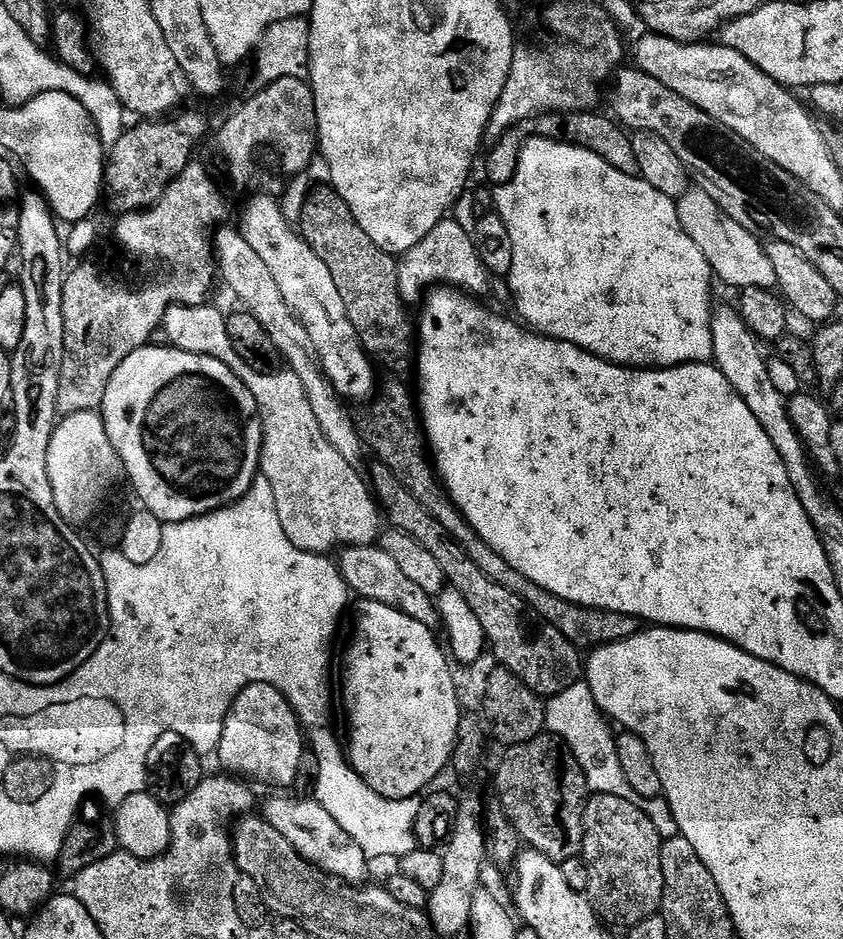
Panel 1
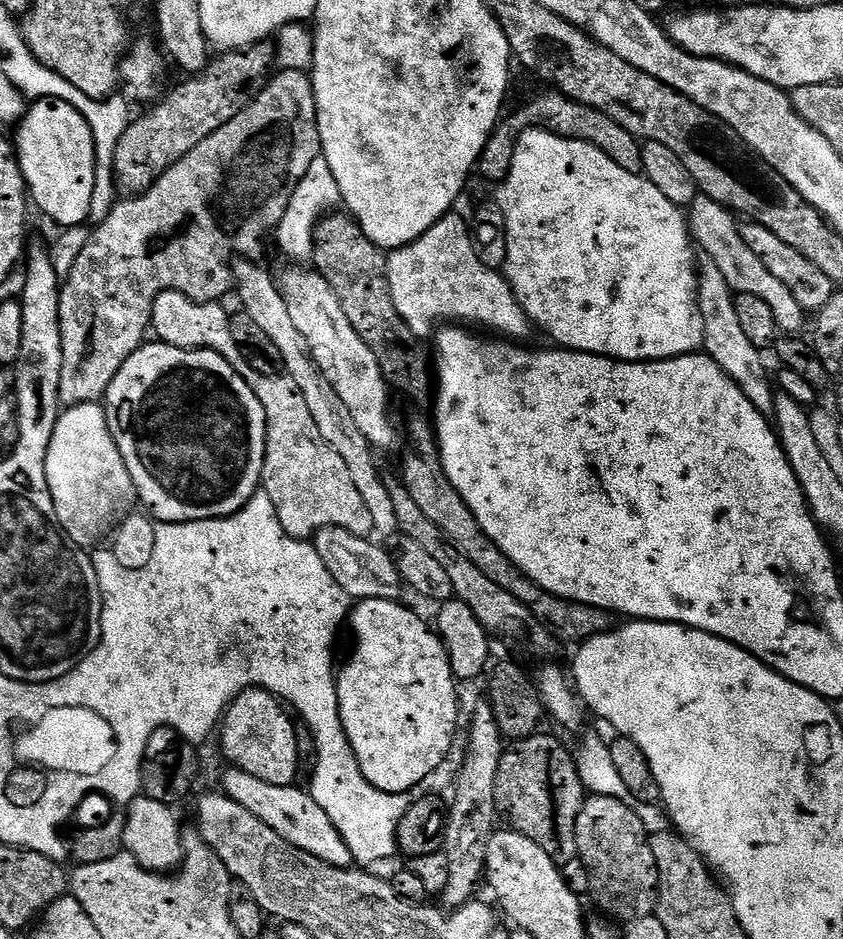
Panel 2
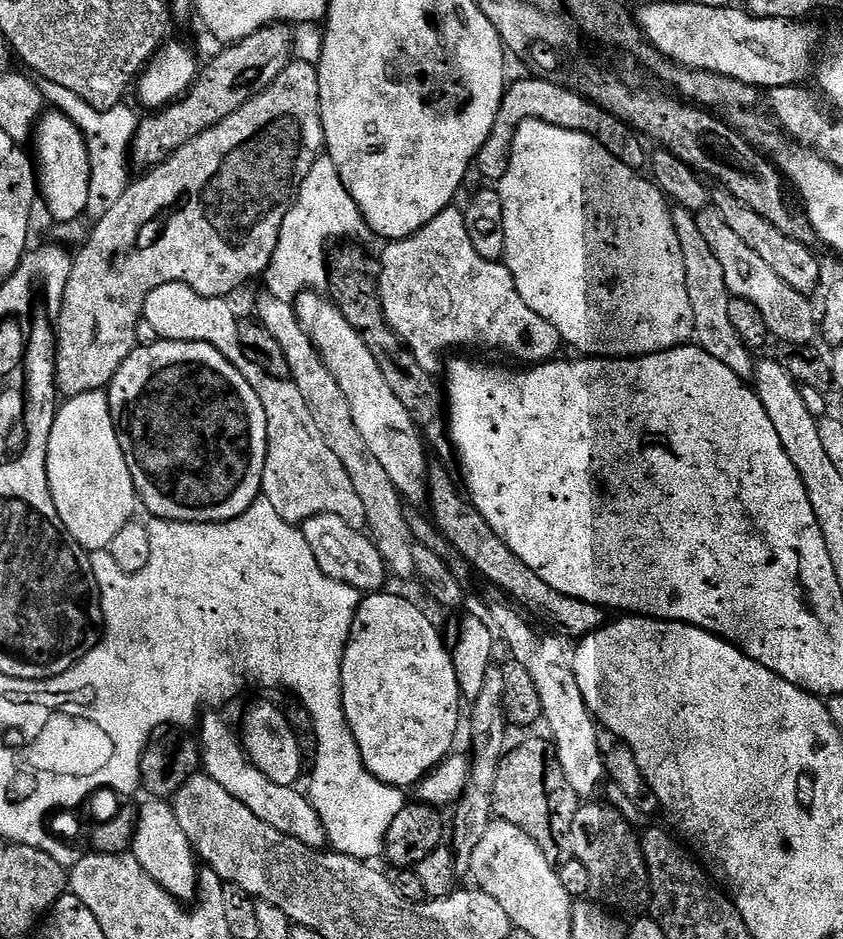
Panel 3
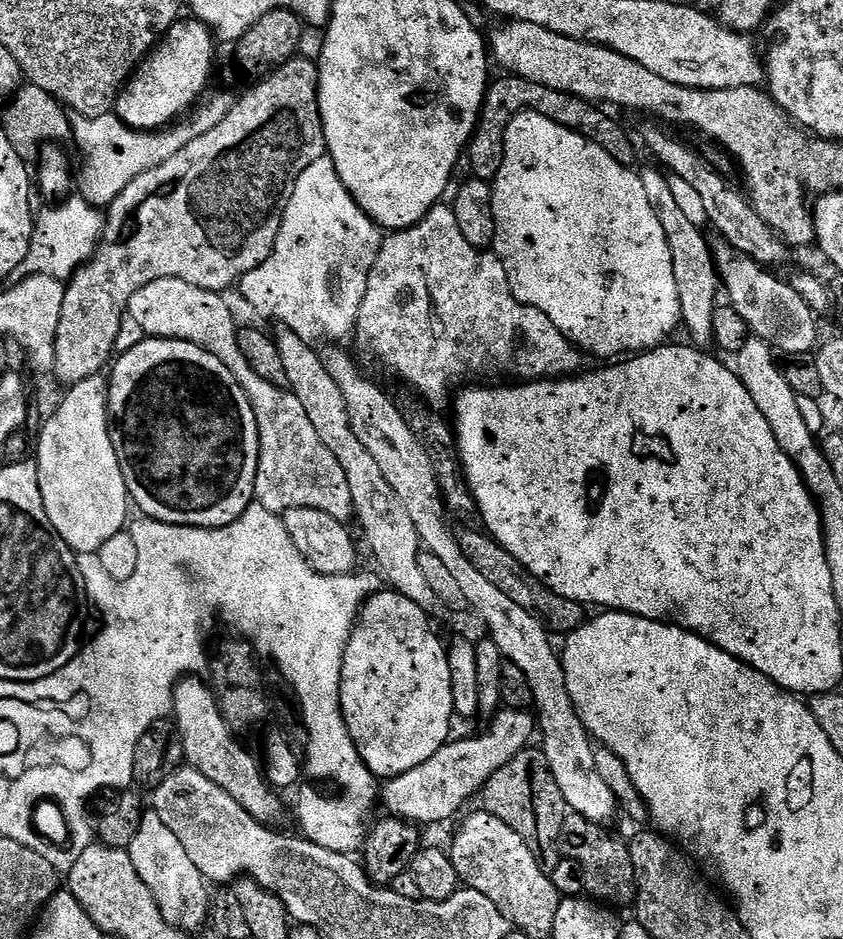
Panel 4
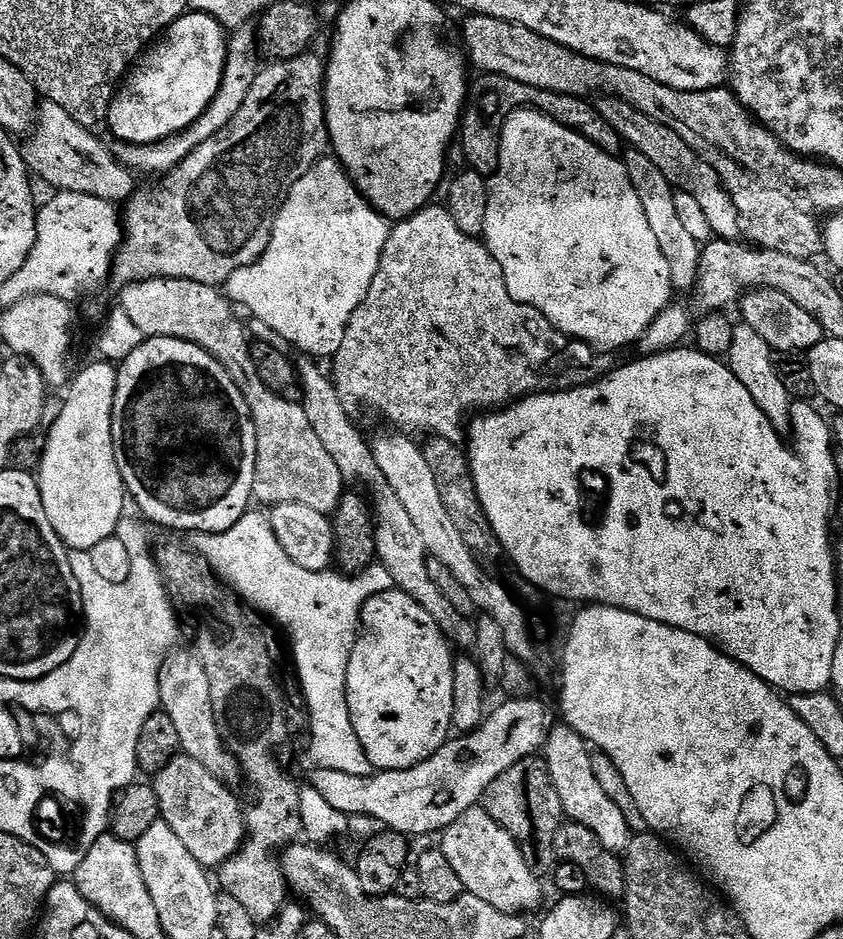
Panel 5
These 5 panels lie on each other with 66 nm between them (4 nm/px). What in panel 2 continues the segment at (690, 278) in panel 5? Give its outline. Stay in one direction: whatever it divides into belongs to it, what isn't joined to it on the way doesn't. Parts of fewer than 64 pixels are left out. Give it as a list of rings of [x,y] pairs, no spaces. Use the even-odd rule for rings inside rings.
[[[704,258],[698,264],[698,283],[696,286],[696,305],[700,311],[702,330],[704,331],[703,351],[725,374],[734,381],[750,398],[758,411],[768,414],[773,411],[774,388],[768,385],[768,372],[764,369],[761,349],[754,347],[750,338],[742,331],[736,314],[736,302],[732,287],[722,278],[722,270],[714,261]]]

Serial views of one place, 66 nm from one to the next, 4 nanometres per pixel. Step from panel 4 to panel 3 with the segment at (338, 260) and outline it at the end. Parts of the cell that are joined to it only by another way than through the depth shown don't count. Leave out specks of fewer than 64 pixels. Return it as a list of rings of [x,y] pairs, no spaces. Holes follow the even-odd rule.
[[[321,154],[313,165],[306,169],[278,238],[272,260],[268,264],[266,281],[273,297],[285,302],[291,301],[300,292],[324,290],[328,288],[326,257],[329,255],[328,240],[348,242],[351,236],[365,235],[366,225],[360,208],[350,198],[336,167],[326,154]],[[325,255],[325,256],[324,256]]]

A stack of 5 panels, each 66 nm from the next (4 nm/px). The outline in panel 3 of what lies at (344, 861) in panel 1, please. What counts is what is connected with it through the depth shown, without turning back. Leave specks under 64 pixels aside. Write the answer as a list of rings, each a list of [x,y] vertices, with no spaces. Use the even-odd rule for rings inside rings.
[[[205,713],[199,724],[198,742],[201,749],[201,767],[205,775],[226,790],[226,794],[242,802],[259,821],[274,826],[279,833],[301,841],[311,848],[323,849],[325,847],[326,837],[324,828],[321,826],[321,819],[318,818],[311,801],[301,791],[299,793],[299,789],[270,782],[262,772],[252,766],[239,737],[235,731],[233,734],[218,715]]]

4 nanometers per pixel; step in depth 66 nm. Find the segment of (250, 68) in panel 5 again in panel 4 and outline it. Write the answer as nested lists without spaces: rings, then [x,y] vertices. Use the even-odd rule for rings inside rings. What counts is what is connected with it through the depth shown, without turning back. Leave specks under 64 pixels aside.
[[[230,92],[213,94],[211,93],[187,118],[159,130],[131,128],[115,114],[93,118],[72,112],[72,137],[88,159],[88,169],[85,170],[84,177],[81,180],[79,177],[78,180],[79,199],[90,202],[98,209],[107,209],[118,198],[118,194],[122,194],[122,190],[126,190],[126,186],[130,186],[130,182],[138,178],[138,174],[154,170],[154,166],[160,166],[162,162],[166,162],[166,158],[174,158],[178,150],[190,146],[194,138],[200,138],[207,131],[214,130],[233,109],[237,97]]]

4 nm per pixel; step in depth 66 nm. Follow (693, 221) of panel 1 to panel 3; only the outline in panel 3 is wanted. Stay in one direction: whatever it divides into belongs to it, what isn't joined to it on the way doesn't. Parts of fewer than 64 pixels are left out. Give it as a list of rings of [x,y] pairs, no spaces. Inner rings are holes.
[[[705,210],[699,213],[696,216],[696,226],[712,253],[716,255],[718,266],[722,266],[729,296],[745,300],[756,308],[764,323],[765,333],[771,339],[773,336],[773,341],[781,344],[811,345],[812,335],[815,337],[818,332],[818,320],[814,312],[812,316],[812,308],[808,305],[809,297],[783,284],[778,274],[774,274],[774,270],[770,270],[770,266],[766,266],[766,262],[762,262],[758,254],[751,252],[738,238],[738,234],[734,234],[734,230],[726,226],[726,222],[722,222],[719,212]]]

